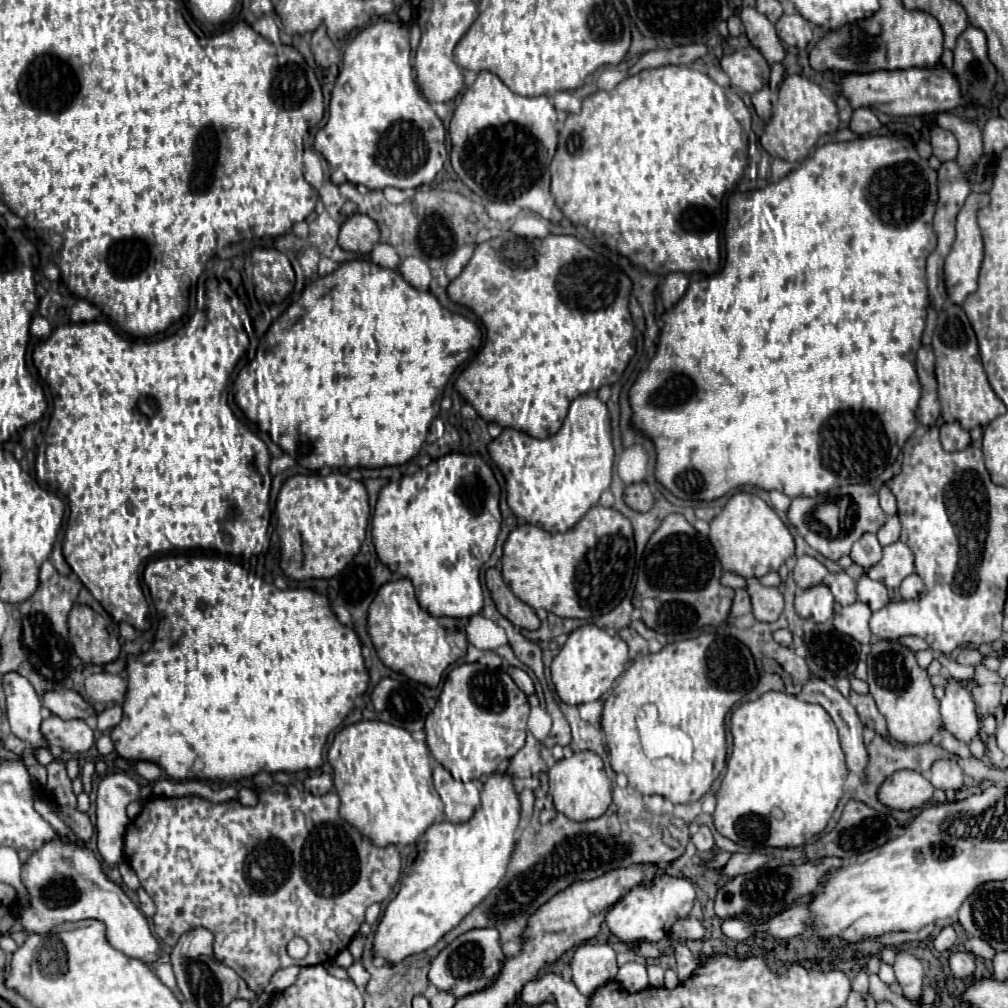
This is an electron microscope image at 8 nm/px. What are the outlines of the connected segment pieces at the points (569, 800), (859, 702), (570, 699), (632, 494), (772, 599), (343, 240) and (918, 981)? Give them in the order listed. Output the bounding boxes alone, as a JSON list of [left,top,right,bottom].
[[550,751,612,821],[850,691,886,733],[552,625,628,705],[624,483,654,511],[746,577,784,621],[338,213,380,255],[894,951,924,1005]]

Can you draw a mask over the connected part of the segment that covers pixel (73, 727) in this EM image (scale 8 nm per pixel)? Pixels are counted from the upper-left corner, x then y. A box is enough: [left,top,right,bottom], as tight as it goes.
[40,715,94,753]

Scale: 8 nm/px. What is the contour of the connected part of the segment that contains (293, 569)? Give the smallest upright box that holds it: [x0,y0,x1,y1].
[276,473,368,579]

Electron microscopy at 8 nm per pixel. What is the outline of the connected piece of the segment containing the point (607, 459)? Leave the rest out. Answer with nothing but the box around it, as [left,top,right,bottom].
[488,395,614,531]

